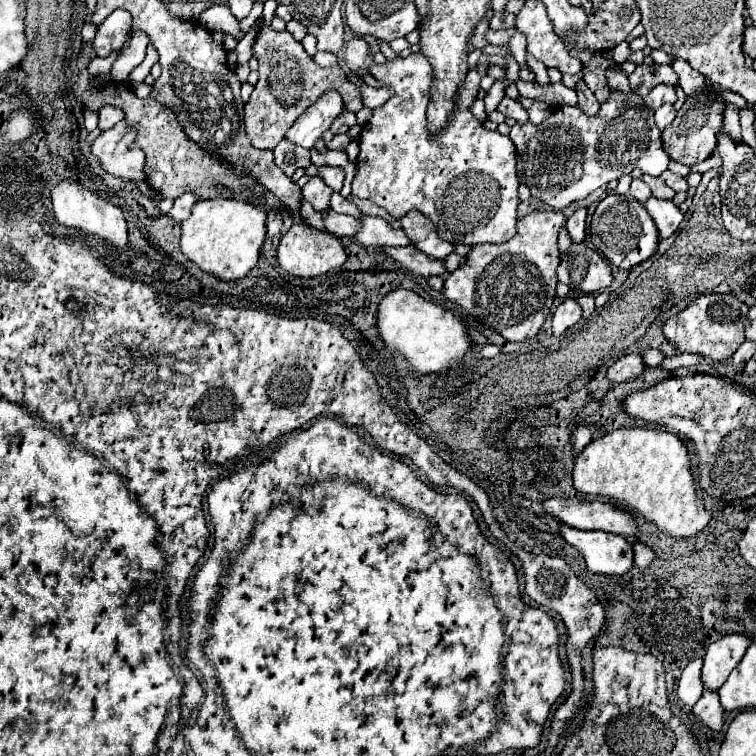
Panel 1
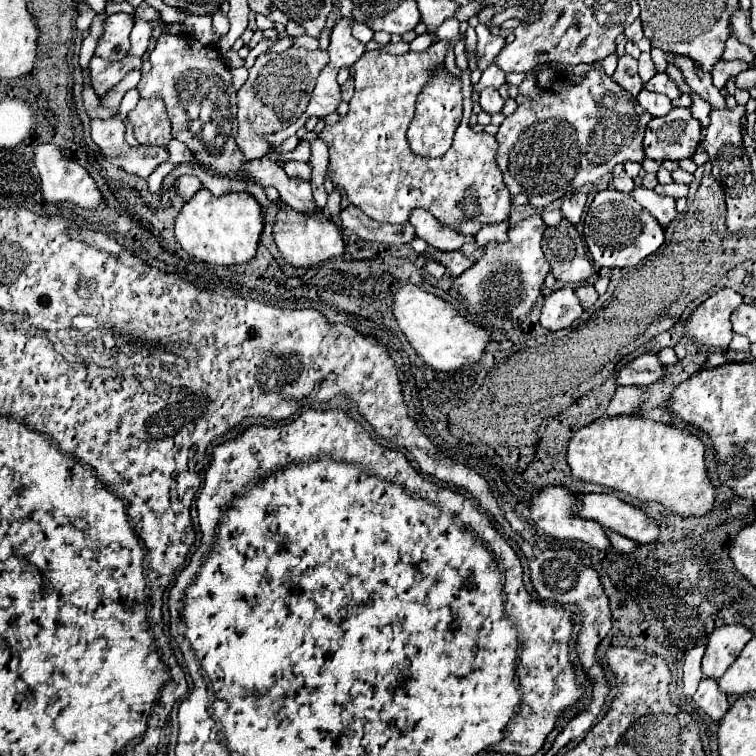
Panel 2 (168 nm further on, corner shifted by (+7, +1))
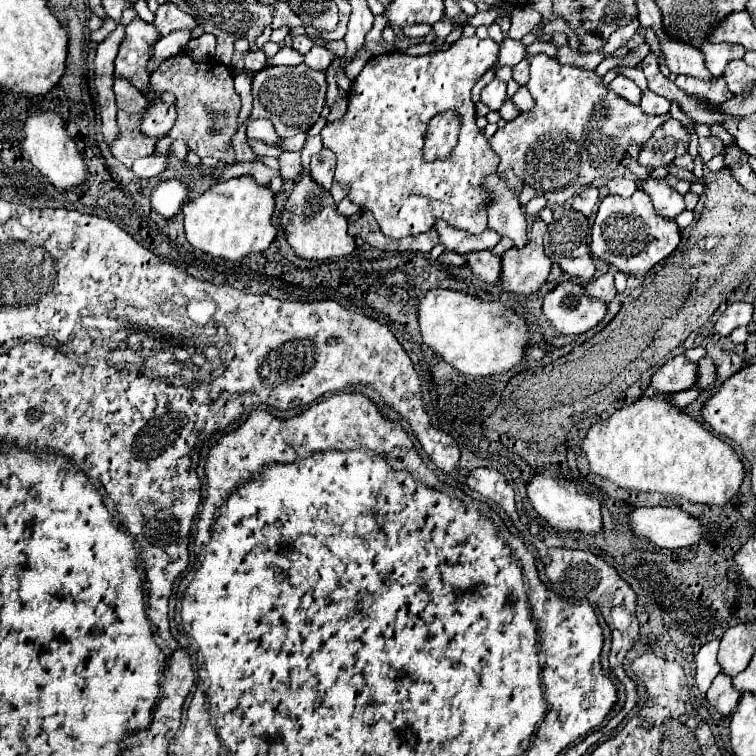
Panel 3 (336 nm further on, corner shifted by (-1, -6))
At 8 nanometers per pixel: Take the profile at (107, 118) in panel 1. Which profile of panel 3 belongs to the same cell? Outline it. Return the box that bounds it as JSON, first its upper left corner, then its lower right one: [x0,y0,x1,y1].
[150,29,191,68]

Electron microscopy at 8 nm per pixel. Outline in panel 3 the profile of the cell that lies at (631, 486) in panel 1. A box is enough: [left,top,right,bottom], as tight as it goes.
[582,394,744,506]

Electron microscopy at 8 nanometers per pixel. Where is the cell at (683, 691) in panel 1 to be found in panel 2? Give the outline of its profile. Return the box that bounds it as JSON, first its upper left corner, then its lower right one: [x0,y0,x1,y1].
[682,645,704,697]

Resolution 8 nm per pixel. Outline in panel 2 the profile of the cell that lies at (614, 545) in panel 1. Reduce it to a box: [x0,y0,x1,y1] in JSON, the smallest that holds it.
[530,487,612,551]

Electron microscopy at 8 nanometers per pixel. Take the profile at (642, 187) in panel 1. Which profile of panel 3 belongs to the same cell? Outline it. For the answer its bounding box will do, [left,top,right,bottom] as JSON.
[606,178,636,198]

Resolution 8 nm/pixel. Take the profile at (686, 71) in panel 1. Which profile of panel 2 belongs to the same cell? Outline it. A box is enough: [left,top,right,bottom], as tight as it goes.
[690,93,712,129]

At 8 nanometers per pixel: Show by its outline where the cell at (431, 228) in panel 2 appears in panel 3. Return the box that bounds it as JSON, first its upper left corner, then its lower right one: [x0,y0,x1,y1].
[434,220,500,254]

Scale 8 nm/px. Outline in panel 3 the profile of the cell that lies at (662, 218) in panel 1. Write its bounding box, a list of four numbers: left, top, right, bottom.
[640,178,686,220]

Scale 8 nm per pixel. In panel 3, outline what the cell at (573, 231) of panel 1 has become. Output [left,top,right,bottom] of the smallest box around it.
[572,188,598,216]

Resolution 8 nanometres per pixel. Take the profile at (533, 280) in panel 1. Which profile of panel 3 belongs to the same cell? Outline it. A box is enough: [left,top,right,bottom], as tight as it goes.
[500,218,550,294]

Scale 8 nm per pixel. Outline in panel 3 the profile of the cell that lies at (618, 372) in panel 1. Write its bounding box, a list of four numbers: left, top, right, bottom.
[650,354,698,394]

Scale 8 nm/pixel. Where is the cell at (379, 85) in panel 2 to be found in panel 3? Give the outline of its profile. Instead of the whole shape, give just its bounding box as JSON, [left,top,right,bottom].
[322,36,500,240]

